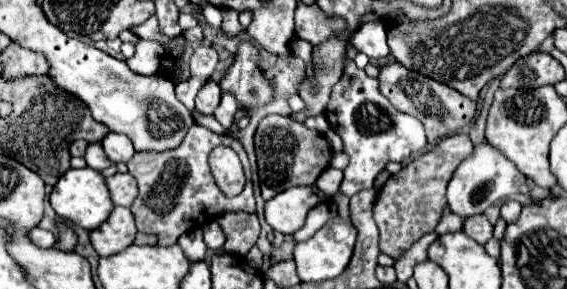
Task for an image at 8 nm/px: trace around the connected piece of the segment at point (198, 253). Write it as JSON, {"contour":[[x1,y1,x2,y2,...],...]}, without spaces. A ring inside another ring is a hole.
{"contour":[[193,228,193,230,185,232,185,234,181,234,177,244,181,246,181,250,185,252,189,262,199,262,199,260,207,258,207,246,203,242,201,228]]}

